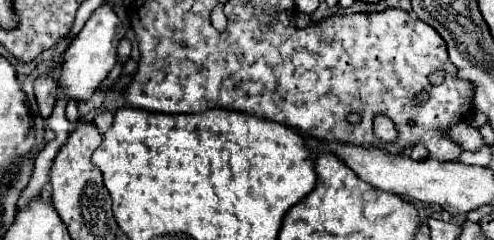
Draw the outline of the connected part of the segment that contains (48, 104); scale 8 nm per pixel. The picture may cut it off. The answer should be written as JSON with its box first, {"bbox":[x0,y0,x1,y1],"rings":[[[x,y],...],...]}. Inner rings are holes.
{"bbox":[34,75,58,121],"rings":[[[40,75],[34,83],[34,95],[36,95],[38,109],[40,109],[40,117],[46,121],[54,109],[56,95],[58,95],[54,79],[50,75]]]}

